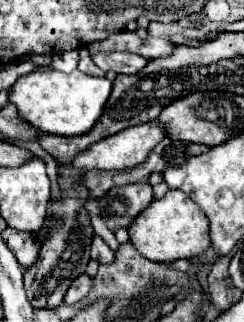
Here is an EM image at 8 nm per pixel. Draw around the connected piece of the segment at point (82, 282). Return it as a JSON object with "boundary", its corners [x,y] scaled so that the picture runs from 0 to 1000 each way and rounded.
{"boundary":[[[328,851],[328,857],[295,876],[287,901],[270,907],[262,944],[287,944],[287,950],[295,950],[295,944],[344,932],[344,925],[369,913],[369,901],[377,901],[377,863],[369,863],[361,851]]]}

